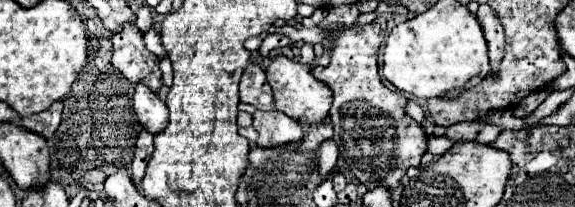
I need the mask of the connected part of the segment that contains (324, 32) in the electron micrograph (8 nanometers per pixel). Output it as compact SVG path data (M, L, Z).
M378 17L368 25L352 25L352 27L314 27L314 29L296 29L290 25L277 27L272 25L268 29L268 34L280 34L290 38L291 42L302 40L306 43L322 43L330 41L330 65L326 67L314 67L312 75L326 83L332 93L334 93L334 103L330 109L330 121L334 125L334 141L340 149L340 155L346 159L350 165L352 173L360 183L364 183L368 189L374 187L376 183L384 183L390 189L396 189L400 185L400 179L406 175L408 167L418 167L422 155L426 153L426 133L424 129L406 113L406 103L408 99L402 93L392 93L388 87L378 77L376 69L376 57L378 49L384 43L387 30L386 19Z

